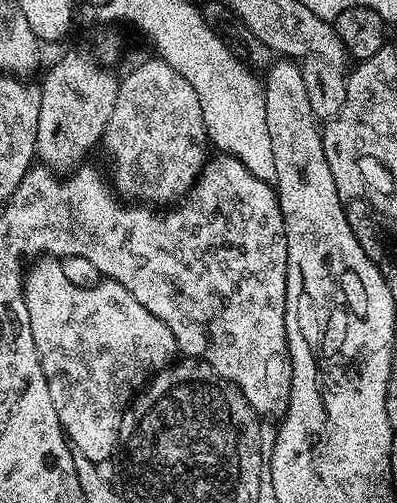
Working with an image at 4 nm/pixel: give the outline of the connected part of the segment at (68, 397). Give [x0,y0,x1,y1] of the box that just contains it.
[22,260,178,463]

